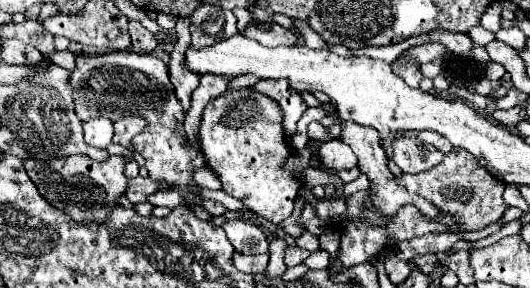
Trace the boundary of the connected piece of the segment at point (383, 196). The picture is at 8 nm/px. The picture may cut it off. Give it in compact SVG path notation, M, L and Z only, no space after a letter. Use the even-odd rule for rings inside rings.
M341 122L341 140L343 140L347 146L351 146L351 150L357 154L357 158L359 158L359 168L361 168L361 172L367 174L367 178L369 178L369 182L371 182L371 188L375 190L375 194L373 194L371 198L373 198L373 204L375 204L377 208L381 208L385 214L393 214L397 208L401 208L401 206L405 206L405 204L415 204L415 206L421 210L421 214L425 214L427 218L431 218L431 220L441 220L443 224L455 226L455 222L453 222L451 216L441 216L433 204L429 204L429 202L423 200L421 196L415 196L415 194L407 192L403 186L399 186L399 184L395 182L393 174L391 174L389 168L387 168L385 150L379 146L379 136L377 136L377 132L373 132L373 128L363 126L363 124L353 124L353 122L349 122L349 124Z

